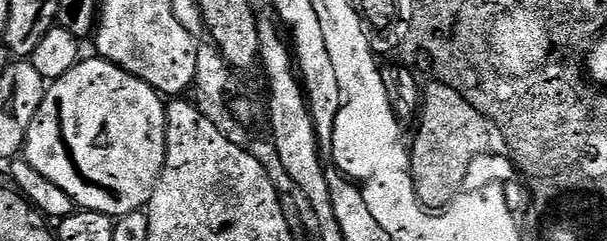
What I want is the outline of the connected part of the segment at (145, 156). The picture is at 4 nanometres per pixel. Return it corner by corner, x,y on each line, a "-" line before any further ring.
83,58
72,69
68,69
68,73
64,73
64,77
53,80
47,86
44,101
28,129
24,158
26,162
32,165
32,169
36,169
36,173
44,173
44,177
48,177
48,181
52,181
52,185
58,185
60,189
64,189
64,193
68,193
68,197
73,199
81,210
95,211
117,217
143,210
146,204
150,202
154,186
157,185
159,177
162,176
162,166
166,156
166,103
163,96
159,95
154,88
148,86
144,81
137,79
136,76
129,75
127,71
120,69
114,63
109,63
106,59
93,58

